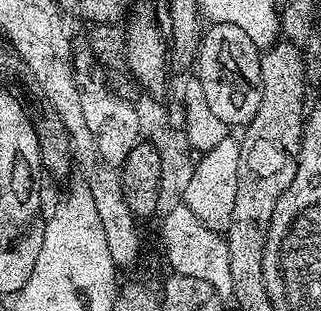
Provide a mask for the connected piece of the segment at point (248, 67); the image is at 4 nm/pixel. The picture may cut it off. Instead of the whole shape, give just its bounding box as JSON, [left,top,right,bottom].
[197,23,261,126]

